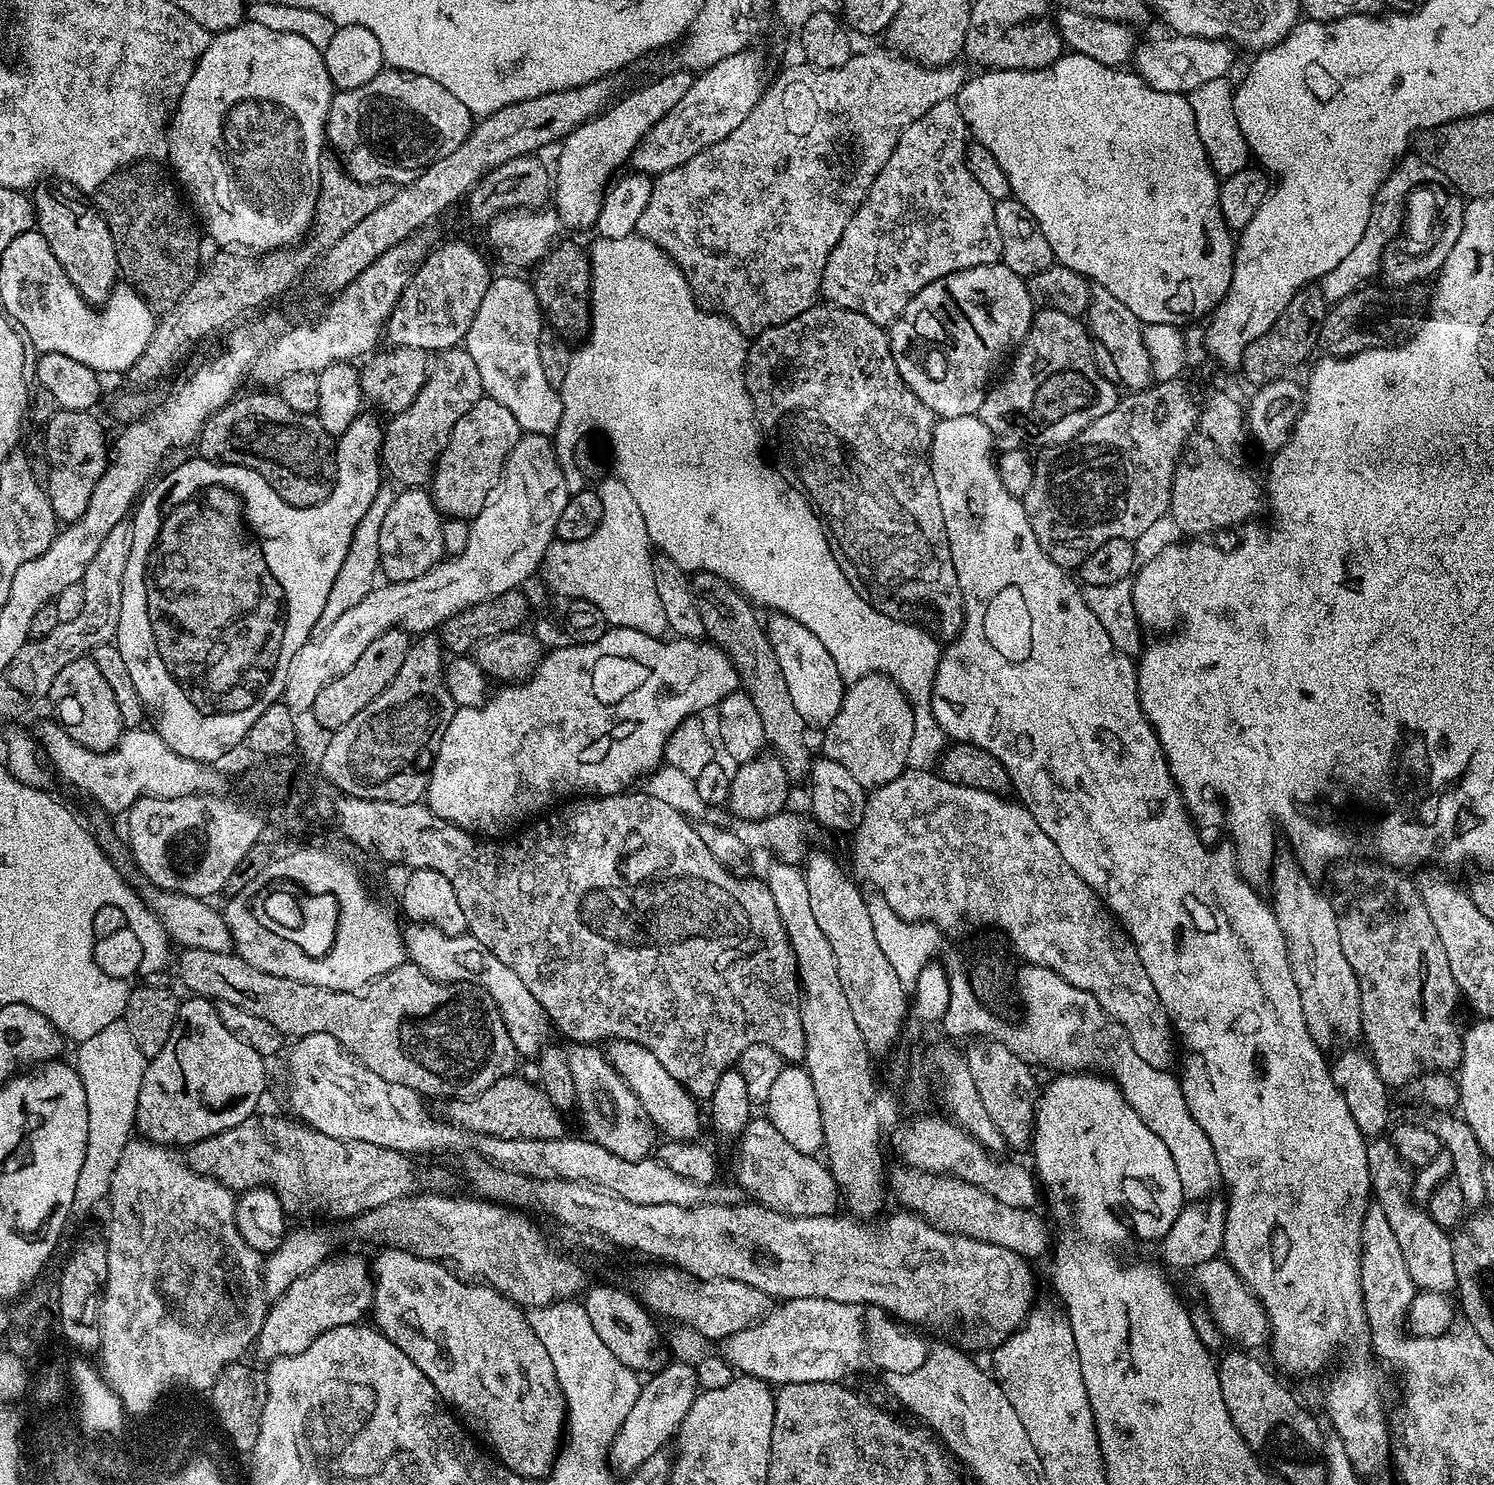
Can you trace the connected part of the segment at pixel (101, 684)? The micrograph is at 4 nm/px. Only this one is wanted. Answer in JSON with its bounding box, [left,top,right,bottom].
[47,656,126,752]

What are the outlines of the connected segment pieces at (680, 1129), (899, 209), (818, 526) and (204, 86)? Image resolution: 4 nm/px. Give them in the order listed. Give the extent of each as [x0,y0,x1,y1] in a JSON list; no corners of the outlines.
[[607,1040,701,1141],[820,99,1002,326],[559,234,946,769],[166,22,333,254]]

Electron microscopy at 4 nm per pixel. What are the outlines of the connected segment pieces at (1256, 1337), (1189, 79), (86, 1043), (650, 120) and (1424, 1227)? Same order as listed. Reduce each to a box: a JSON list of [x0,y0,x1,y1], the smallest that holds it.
[[1194,1258,1270,1350],[1134,34,1237,94],[72,1019,146,1216],[554,70,693,229],[1366,1138,1457,1293]]

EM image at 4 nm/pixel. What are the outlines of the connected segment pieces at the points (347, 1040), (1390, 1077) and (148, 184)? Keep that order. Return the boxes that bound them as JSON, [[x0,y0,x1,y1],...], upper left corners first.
[[179,948,517,1098],[1330,860,1464,1086],[94,160,202,309]]

